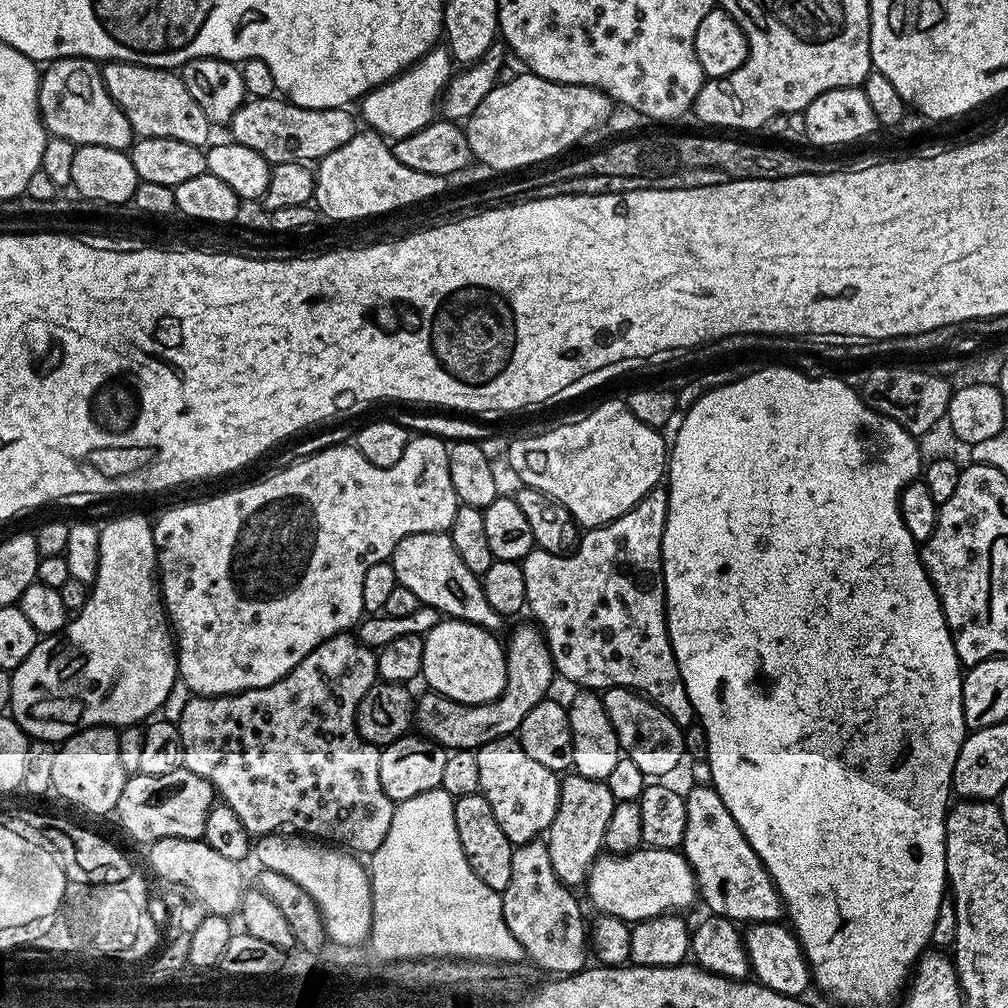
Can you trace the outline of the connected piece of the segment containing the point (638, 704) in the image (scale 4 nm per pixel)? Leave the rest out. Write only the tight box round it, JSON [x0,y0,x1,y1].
[602,688,685,778]

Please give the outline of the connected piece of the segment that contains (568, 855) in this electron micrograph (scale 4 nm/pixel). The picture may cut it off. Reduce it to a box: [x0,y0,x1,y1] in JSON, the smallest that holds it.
[546,774,616,886]

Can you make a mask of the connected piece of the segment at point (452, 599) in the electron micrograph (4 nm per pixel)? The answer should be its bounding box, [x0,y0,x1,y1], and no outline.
[390,532,502,630]

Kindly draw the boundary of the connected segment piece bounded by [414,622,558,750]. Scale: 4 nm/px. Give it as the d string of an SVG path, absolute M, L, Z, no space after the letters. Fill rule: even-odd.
M527 622L521 628L516 628L512 632L512 637L506 640L506 655L508 658L508 677L506 686L498 698L494 698L485 704L463 704L454 702L445 696L437 696L435 692L425 691L425 696L415 701L414 704L414 724L427 739L435 744L441 744L442 747L449 750L475 750L486 746L486 742L501 740L507 736L515 737L520 731L522 722L538 702L549 699L552 688L552 679L557 679L558 673L556 667L552 664L552 655L548 649L547 642L544 641L544 634L535 623Z

